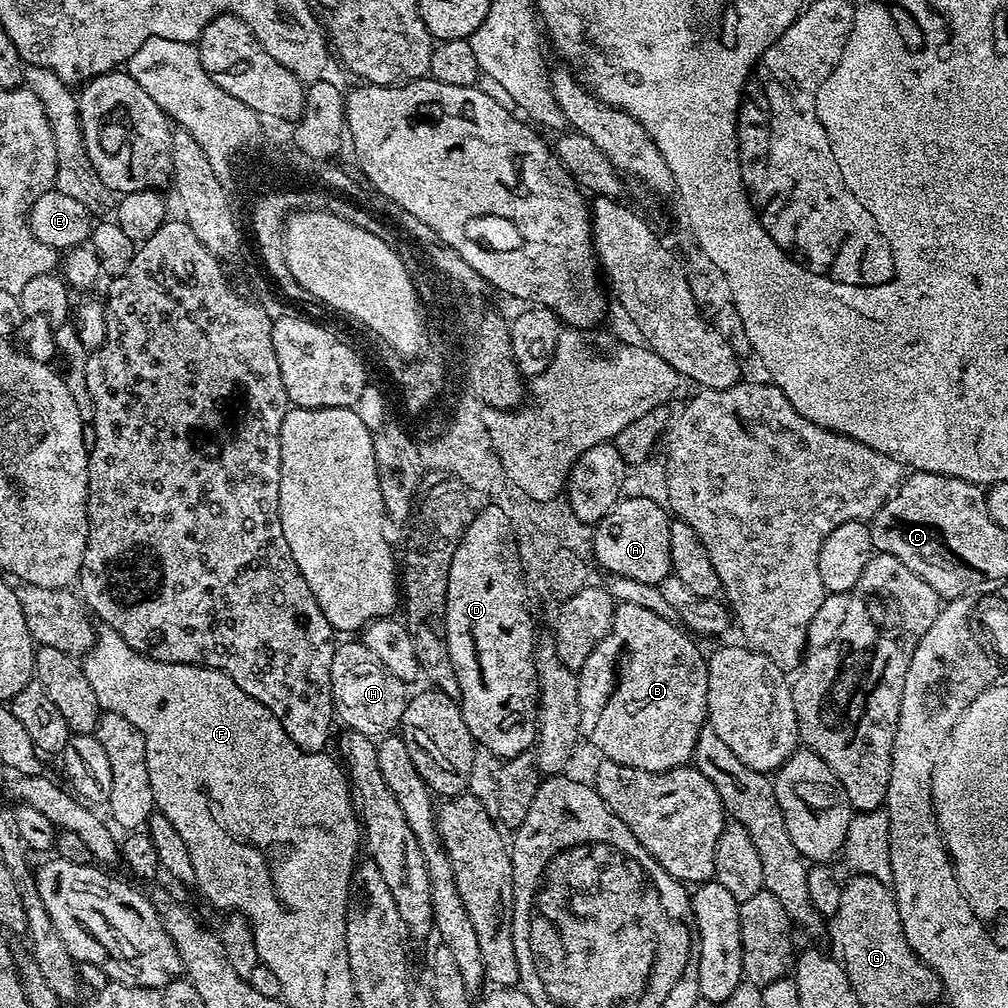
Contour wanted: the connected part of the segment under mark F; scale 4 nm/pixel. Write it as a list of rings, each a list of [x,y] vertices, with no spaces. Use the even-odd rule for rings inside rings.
[[[112,628],[99,629],[94,646],[82,657],[84,673],[98,694],[101,709],[122,714],[129,722],[134,722],[146,738],[146,770],[150,770],[150,790],[154,790],[156,808],[163,816],[170,818],[170,826],[178,830],[186,850],[190,850],[190,862],[194,862],[195,887],[216,908],[229,908],[228,912],[244,916],[252,925],[253,942],[257,948],[268,948],[268,956],[276,956],[276,969],[286,970],[286,966],[296,966],[308,978],[318,978],[328,972],[334,978],[334,958],[332,948],[340,948],[340,916],[350,915],[350,889],[352,869],[356,866],[358,853],[362,848],[362,821],[354,807],[354,796],[350,791],[348,777],[341,765],[328,757],[327,751],[303,752],[282,730],[282,722],[270,714],[262,702],[250,698],[234,678],[230,678],[217,668],[206,668],[203,664],[167,664],[152,660],[134,651],[131,646]]]

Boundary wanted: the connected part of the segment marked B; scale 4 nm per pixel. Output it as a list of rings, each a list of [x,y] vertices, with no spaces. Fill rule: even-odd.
[[[617,603],[612,629],[594,646],[594,654],[586,658],[575,677],[583,739],[595,746],[603,759],[647,772],[669,772],[692,760],[698,734],[708,719],[708,661],[695,642],[680,624],[658,618],[654,610]]]

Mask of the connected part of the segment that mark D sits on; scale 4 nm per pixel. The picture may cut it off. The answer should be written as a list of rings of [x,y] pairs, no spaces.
[[[497,504],[488,505],[481,509],[474,520],[470,522],[469,528],[465,530],[464,536],[454,550],[453,560],[449,563],[448,596],[446,598],[445,630],[443,634],[449,646],[450,662],[453,663],[454,670],[457,672],[458,684],[461,687],[458,703],[462,710],[462,718],[466,718],[466,726],[470,726],[470,734],[476,739],[477,745],[497,758],[509,758],[527,752],[538,739],[538,697],[540,687],[536,681],[536,667],[532,657],[534,631],[532,632],[532,616],[528,613],[527,606],[524,605],[523,578],[525,579],[522,575],[516,535],[510,526],[510,518]]]

